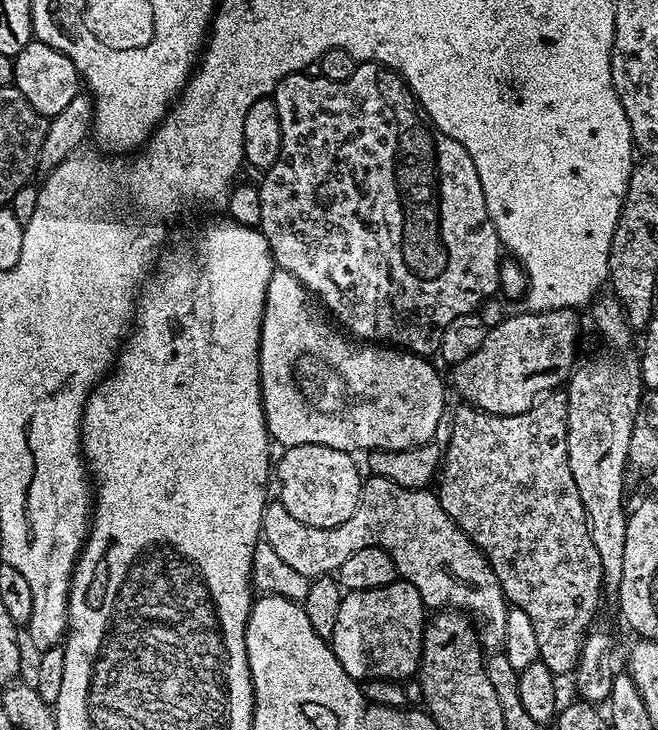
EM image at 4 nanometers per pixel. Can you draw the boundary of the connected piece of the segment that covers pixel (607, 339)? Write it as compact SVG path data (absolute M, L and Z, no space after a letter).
M612 294L601 295L591 305L592 324L600 331L604 344L613 348L605 356L596 356L579 365L568 378L568 461L574 474L574 486L578 486L578 498L582 498L582 506L586 510L588 529L594 538L594 547L598 550L598 558L602 558L605 593L616 594L622 582L623 554L625 553L626 530L629 513L624 510L624 468L629 467L628 451L632 427L636 421L636 411L640 409L642 399L642 381L640 379L640 362L637 353L627 352L632 344L634 329L628 324L623 306Z

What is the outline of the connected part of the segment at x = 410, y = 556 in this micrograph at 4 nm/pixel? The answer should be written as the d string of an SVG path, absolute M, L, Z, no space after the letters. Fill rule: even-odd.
M369 475L367 479L363 481L360 489L360 501L358 502L358 506L354 510L354 514L350 514L350 518L346 518L346 522L342 522L333 528L315 528L314 526L306 526L302 522L298 522L298 518L290 518L290 514L286 510L286 506L282 506L279 502L269 502L269 504L264 507L264 517L262 518L260 531L262 533L262 538L270 544L271 549L273 549L274 552L282 558L283 562L286 562L287 566L290 566L291 569L296 570L298 573L309 578L339 573L342 562L346 562L346 558L350 558L350 554L354 554L354 550L366 550L368 546L385 548L394 562L399 579L407 580L408 583L416 587L418 594L422 598L425 609L459 610L467 614L474 621L476 634L480 637L481 648L485 650L503 649L504 643L506 642L506 622L508 621L508 609L510 605L508 601L504 599L504 592L500 588L498 578L494 574L494 570L488 564L488 557L485 556L484 553L481 552L480 547L477 546L476 543L472 541L451 518L448 517L446 510L442 510L439 495L437 495L435 491L430 491L431 490L421 490L419 488L404 488L402 485L398 485L394 481L390 481L385 477Z

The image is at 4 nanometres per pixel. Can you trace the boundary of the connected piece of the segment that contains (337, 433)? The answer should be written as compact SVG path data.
M273 271L266 286L260 327L260 389L268 435L280 446L313 444L353 454L371 454L375 451L402 453L431 445L444 416L444 384L435 366L428 362L415 352L349 338L325 315L298 278L289 272Z

